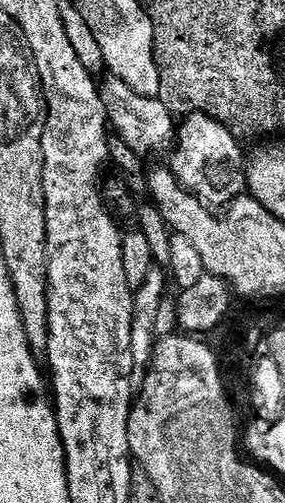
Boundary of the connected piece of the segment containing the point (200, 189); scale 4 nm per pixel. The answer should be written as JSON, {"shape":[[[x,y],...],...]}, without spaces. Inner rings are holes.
{"shape":[[[190,113],[181,120],[176,131],[172,170],[183,188],[197,197],[207,208],[226,209],[248,187],[246,181],[248,159],[245,154],[242,156],[242,147],[243,144],[239,139],[212,116]]]}

